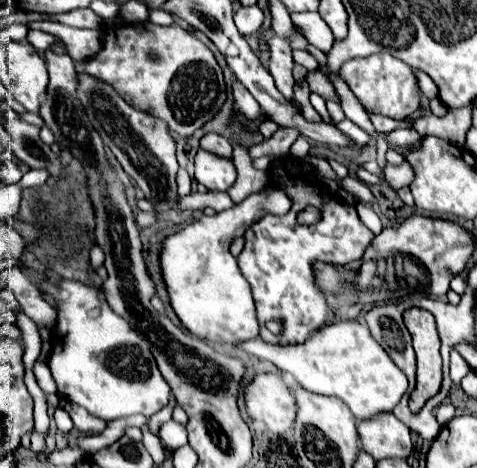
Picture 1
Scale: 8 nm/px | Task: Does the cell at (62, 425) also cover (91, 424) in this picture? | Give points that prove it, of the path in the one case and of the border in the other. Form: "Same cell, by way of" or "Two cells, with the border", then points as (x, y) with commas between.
Two cells, with the border (61, 406), (62, 408), (64, 408), (64, 411), (66, 411), (66, 413), (70, 415), (70, 419), (72, 419), (72, 423), (74, 423), (74, 431)

